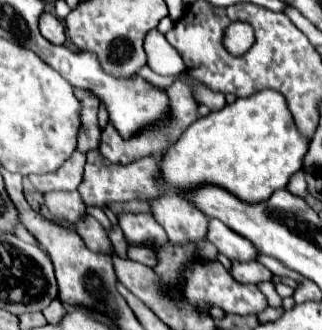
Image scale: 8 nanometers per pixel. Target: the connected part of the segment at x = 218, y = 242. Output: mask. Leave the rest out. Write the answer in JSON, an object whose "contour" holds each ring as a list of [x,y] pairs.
{"contour":[[[209,219],[207,239],[217,247],[219,253],[227,255],[233,261],[257,261],[257,255],[259,255],[257,247],[253,243],[247,243],[247,239],[231,231],[219,219]]]}

